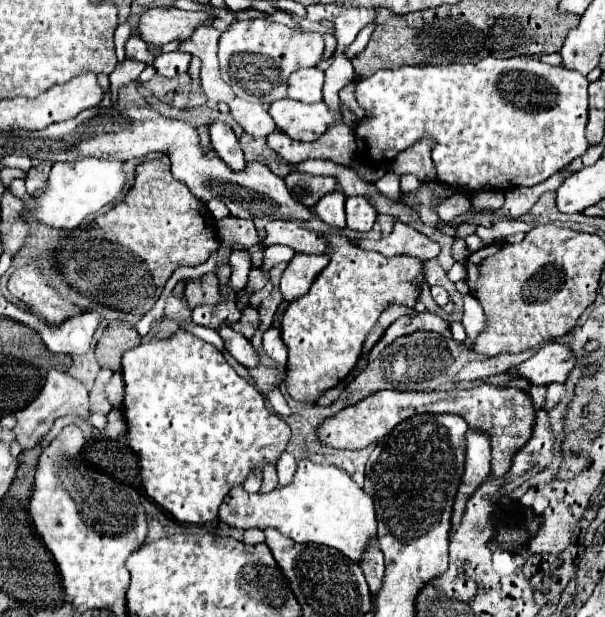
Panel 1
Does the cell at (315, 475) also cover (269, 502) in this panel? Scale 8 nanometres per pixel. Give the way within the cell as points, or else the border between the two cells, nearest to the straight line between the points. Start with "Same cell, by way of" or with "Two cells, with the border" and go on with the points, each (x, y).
Same cell, by way of (316, 482)

